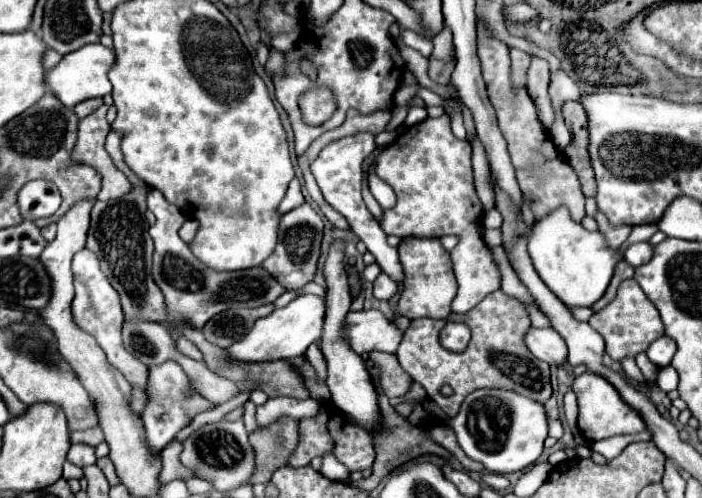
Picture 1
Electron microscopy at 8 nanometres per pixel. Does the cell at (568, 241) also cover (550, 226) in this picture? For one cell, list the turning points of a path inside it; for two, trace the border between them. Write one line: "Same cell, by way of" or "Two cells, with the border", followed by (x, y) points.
Same cell, by way of (555, 239)

